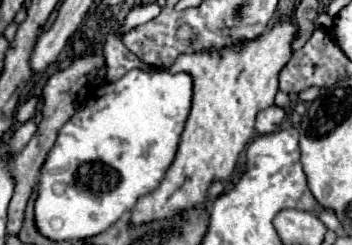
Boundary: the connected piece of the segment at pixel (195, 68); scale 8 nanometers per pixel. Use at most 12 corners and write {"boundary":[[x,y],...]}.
{"boundary":[[296,26],[182,54],[192,110],[130,226],[202,204],[274,104]]}

